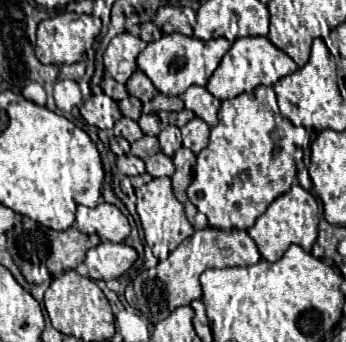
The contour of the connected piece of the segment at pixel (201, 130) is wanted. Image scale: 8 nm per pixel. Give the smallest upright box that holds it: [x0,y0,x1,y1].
[181,117,209,153]

